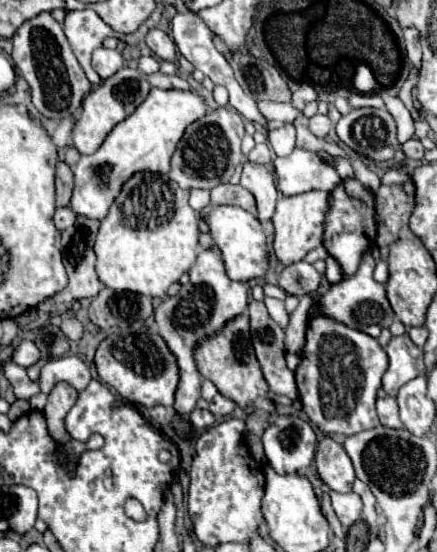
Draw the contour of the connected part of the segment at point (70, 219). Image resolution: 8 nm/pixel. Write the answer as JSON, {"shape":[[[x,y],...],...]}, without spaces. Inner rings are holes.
{"shape":[[[70,207],[56,209],[56,213],[54,213],[54,223],[56,223],[56,227],[58,227],[60,231],[68,229],[70,225],[74,225],[74,221],[76,221],[76,213],[74,213]]]}

